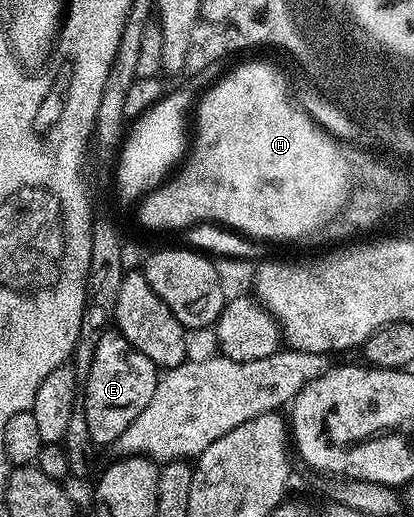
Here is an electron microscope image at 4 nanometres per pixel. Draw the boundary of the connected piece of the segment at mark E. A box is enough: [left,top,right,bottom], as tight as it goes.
[83,329,159,444]

